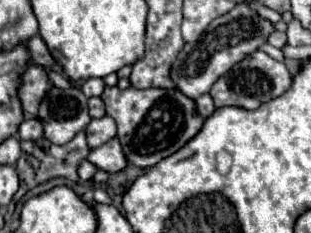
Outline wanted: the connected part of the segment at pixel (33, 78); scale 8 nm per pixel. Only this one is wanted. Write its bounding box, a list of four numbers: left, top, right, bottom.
[20,65,52,115]

